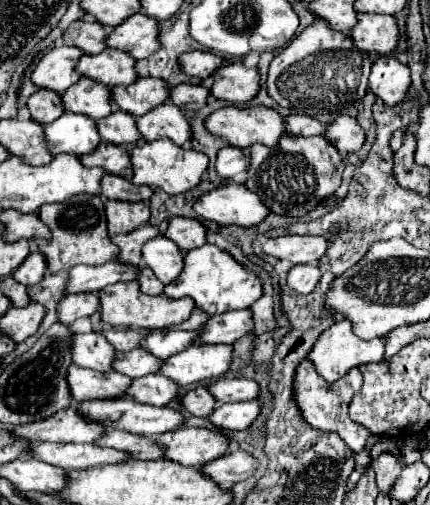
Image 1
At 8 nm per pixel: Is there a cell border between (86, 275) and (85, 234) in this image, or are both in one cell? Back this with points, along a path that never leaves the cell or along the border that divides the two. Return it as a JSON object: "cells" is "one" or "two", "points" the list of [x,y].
{"cells":"two","points":[[67,272],[70,271],[70,268],[74,268],[74,266],[95,266],[100,264],[106,264],[106,262],[111,262],[115,259]]}

